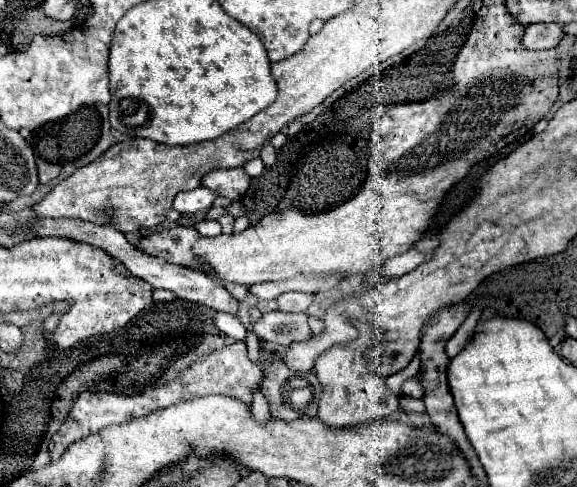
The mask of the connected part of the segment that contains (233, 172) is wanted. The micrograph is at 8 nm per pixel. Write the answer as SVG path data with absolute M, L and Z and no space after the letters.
M239 167L239 169L215 169L209 175L203 175L201 185L217 195L237 201L247 191L249 181L251 181L249 175Z

